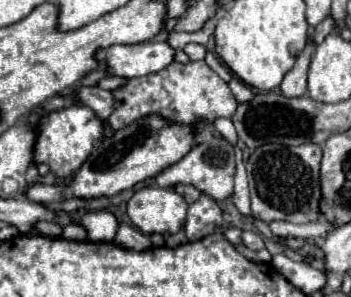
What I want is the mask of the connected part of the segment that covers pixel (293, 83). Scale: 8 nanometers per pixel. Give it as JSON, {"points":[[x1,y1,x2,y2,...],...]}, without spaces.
{"points":[[308,40,306,42,306,48,302,50,302,54,296,58,294,68,284,76,284,80,280,84,280,90,288,98,306,94,306,74,308,74,308,66,310,66,310,58,312,58,314,50,316,50,314,40]]}

